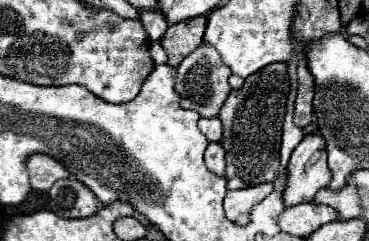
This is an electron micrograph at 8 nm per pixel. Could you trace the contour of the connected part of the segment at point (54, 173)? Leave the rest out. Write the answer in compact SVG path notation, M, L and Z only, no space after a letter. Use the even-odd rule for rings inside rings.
M43 153L29 155L27 171L29 171L31 187L35 191L49 191L55 181L69 177L69 171L57 159Z

